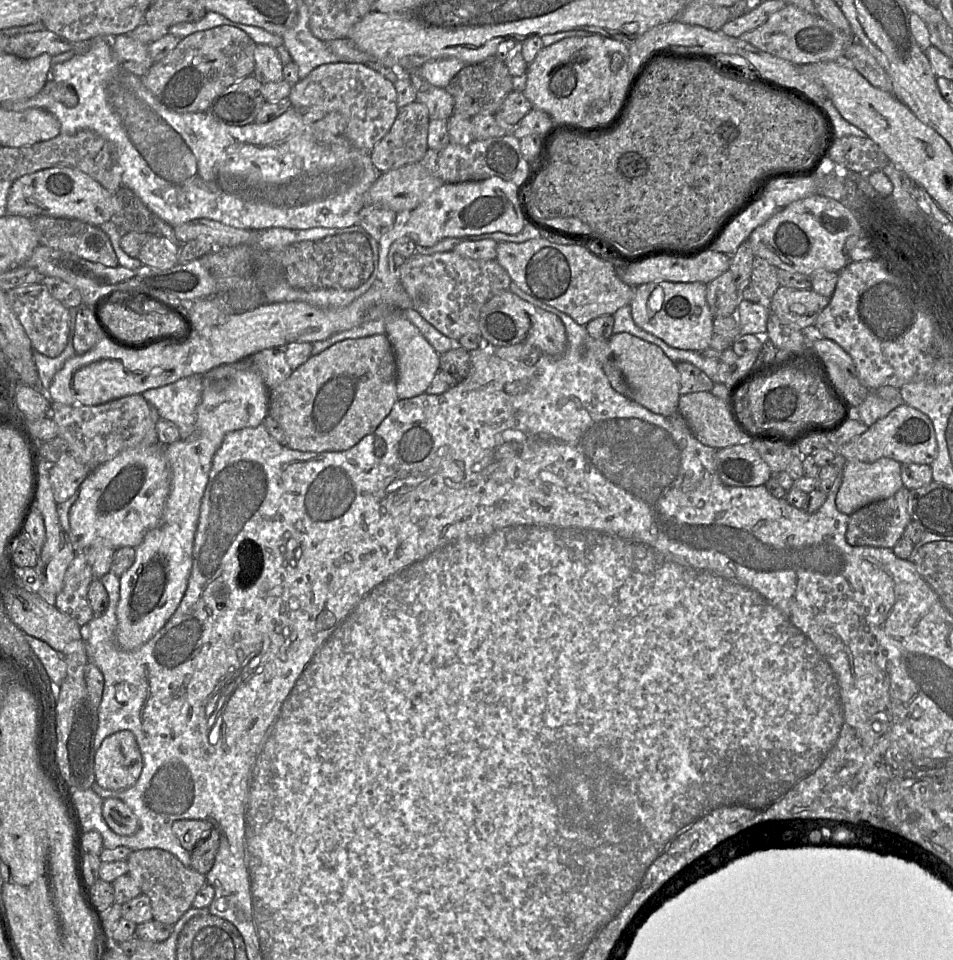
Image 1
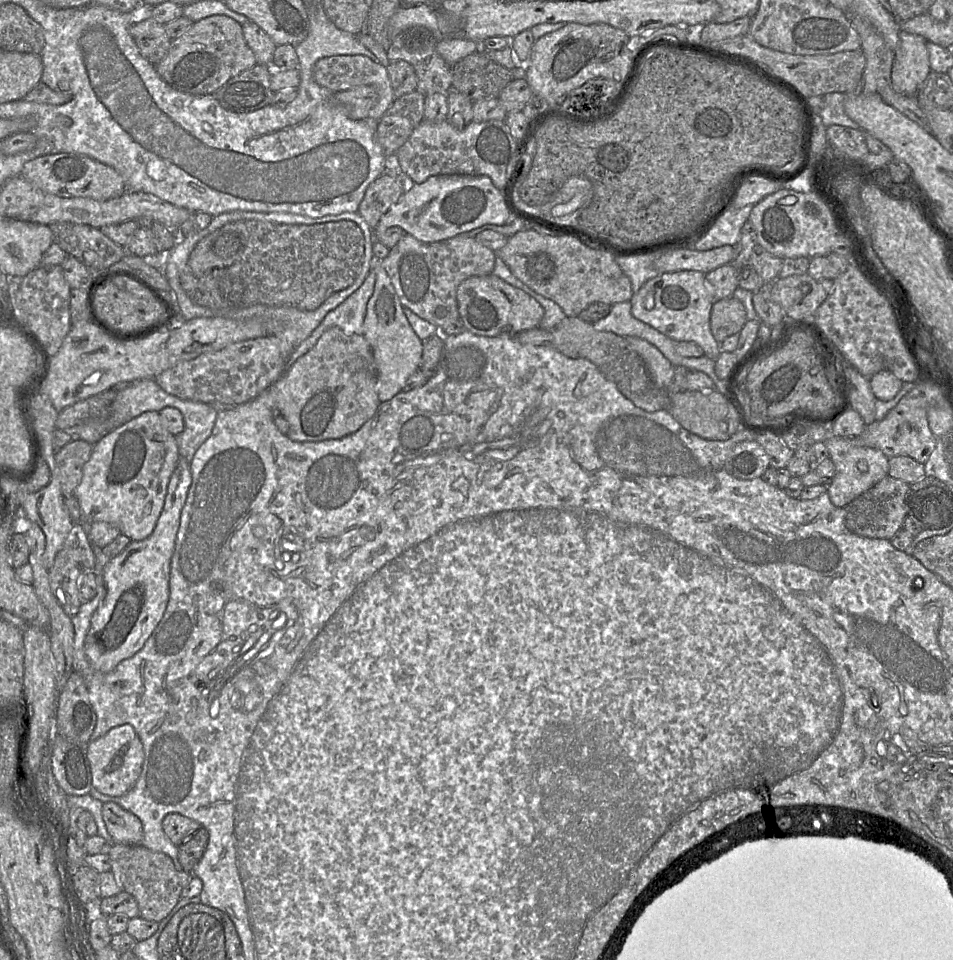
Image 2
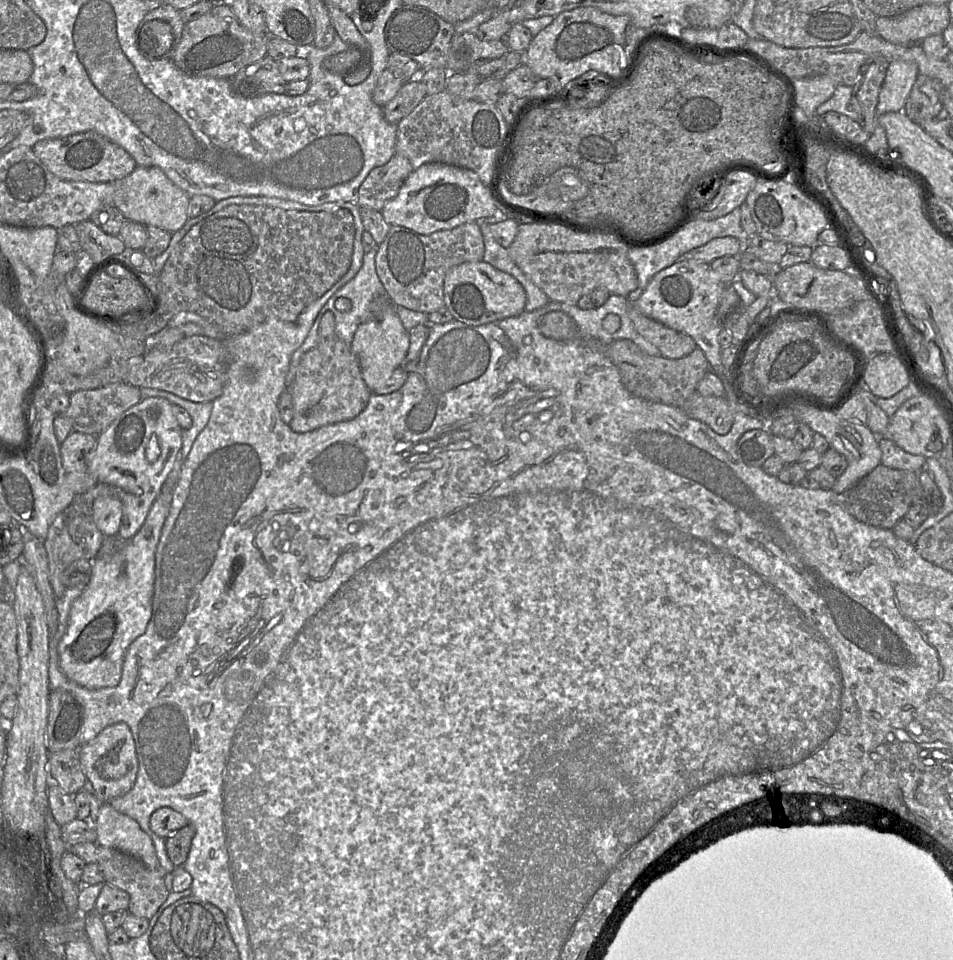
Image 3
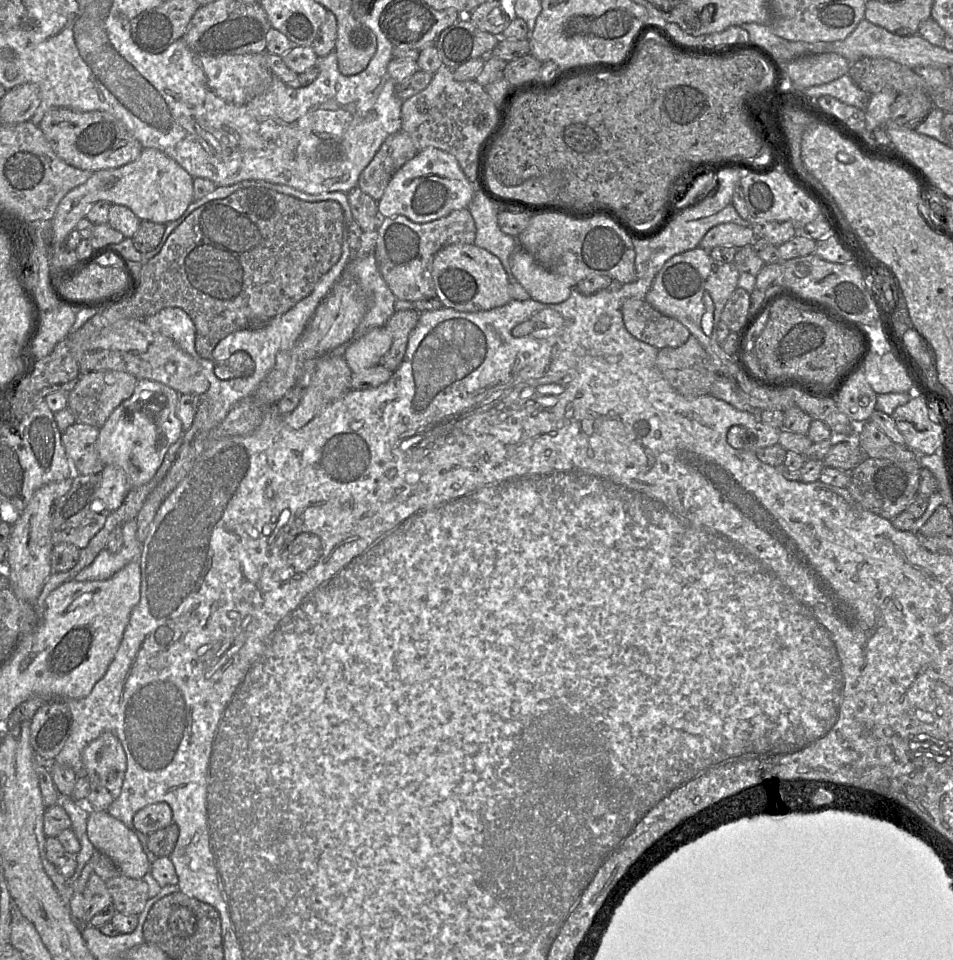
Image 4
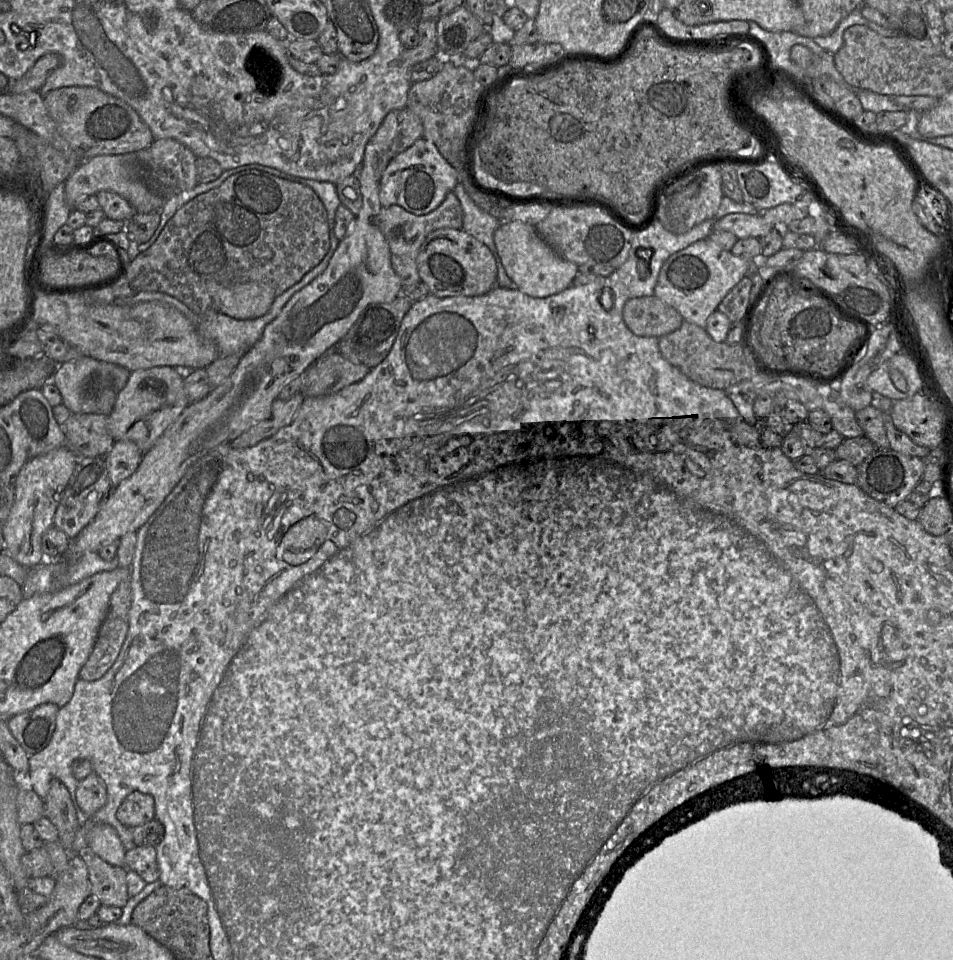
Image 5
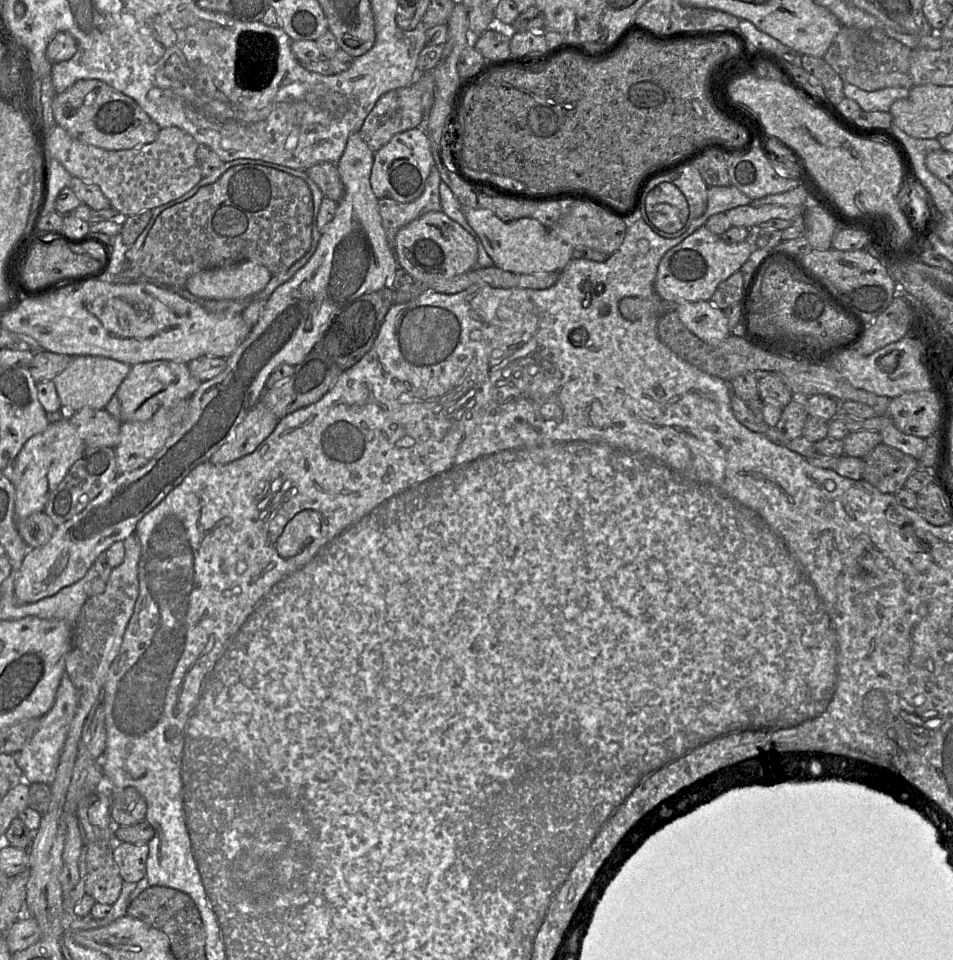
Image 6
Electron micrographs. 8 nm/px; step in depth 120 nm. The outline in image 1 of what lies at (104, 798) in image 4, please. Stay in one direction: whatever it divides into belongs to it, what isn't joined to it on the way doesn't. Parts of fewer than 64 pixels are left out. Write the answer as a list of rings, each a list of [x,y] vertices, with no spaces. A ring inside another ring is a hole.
[[[130,730],[109,735],[95,752],[95,782],[104,789],[130,788],[138,780],[142,768],[142,753]]]

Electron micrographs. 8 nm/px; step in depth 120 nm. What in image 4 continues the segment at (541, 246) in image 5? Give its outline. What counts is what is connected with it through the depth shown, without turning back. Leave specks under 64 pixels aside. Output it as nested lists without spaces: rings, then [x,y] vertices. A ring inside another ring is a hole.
[[[518,247],[510,256],[511,271],[529,293],[530,298],[545,304],[565,301],[575,283],[538,264],[523,248]]]

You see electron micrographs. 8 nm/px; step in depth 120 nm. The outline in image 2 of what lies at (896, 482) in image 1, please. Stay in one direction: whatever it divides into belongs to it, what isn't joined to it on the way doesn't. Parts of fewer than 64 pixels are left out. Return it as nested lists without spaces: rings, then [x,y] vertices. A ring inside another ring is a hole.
[[[835,435],[824,443],[835,465],[835,475],[827,484],[827,493],[832,504],[837,507],[845,508],[889,474],[889,458],[878,449],[859,446],[854,438]]]

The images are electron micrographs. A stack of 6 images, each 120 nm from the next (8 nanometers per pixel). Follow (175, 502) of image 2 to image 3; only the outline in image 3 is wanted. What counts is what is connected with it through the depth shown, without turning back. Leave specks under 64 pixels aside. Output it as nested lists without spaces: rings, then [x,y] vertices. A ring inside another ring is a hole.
[[[165,487],[153,503],[149,514],[138,533],[127,540],[124,548],[111,556],[97,556],[92,561],[90,581],[71,606],[66,630],[59,640],[59,666],[72,681],[89,689],[116,686],[121,678],[126,651],[136,638],[141,636],[152,616],[152,599],[155,581],[155,552],[162,528],[169,514],[173,489]]]

